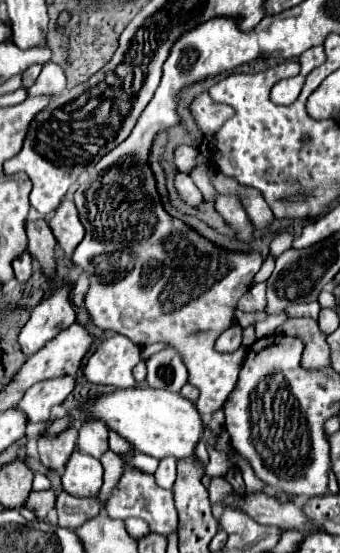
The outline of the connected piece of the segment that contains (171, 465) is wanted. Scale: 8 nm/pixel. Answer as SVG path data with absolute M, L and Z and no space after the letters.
M163 458L153 476L161 488L169 490L175 482L175 474L177 474L177 460L175 458Z

